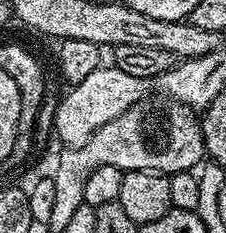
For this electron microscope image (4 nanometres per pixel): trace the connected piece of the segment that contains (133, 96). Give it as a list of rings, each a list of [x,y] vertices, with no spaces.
[[[113,66],[98,67],[92,74],[88,74],[83,82],[73,85],[56,108],[54,130],[61,140],[60,144],[70,148],[84,146],[92,134],[105,123],[112,118],[120,118],[124,110],[147,99],[149,92],[146,91],[149,88],[152,88],[149,80],[132,78],[132,74],[124,74],[124,70]]]

